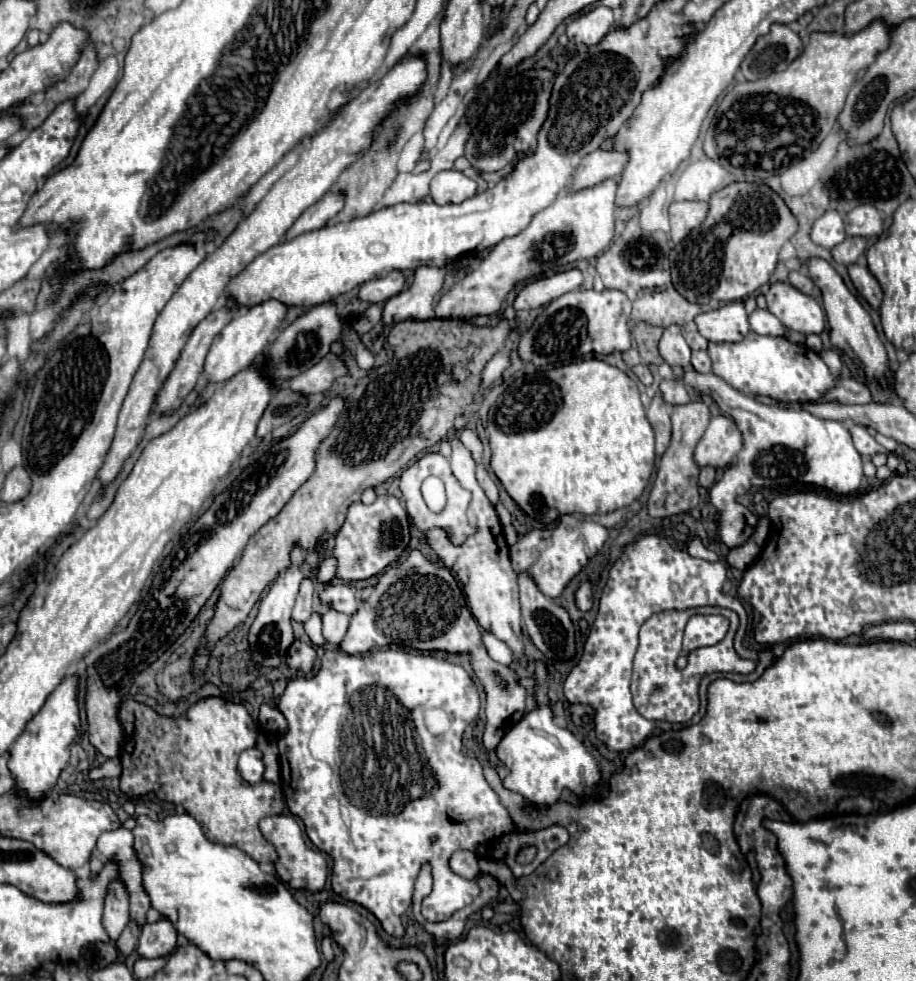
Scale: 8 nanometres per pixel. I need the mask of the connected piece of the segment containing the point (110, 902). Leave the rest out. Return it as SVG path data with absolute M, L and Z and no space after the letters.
M113 883L109 887L109 895L105 899L103 911L103 927L111 941L117 941L121 931L129 923L129 897L121 883Z

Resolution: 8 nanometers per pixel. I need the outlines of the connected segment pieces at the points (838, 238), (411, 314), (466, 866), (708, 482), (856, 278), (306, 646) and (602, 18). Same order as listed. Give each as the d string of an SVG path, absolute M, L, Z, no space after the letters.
M827 211L825 215L821 215L811 229L811 239L825 247L825 249L833 249L835 245L839 245L845 239L845 225L843 225L843 217L837 211Z
M417 267L409 289L385 301L383 323L391 325L405 319L427 321L433 319L433 299L441 291L447 269L443 267Z
M457 851L451 857L451 869L467 879L473 879L479 875L479 865L477 865L477 857L469 851Z
M703 467L701 473L699 473L699 485L709 489L715 483L715 477L717 477L717 469L715 467Z
M853 263L849 265L849 277L855 285L855 289L859 291L859 295L873 307L879 309L881 301L883 301L883 289L877 283L877 279L871 275L871 271L867 269L867 265L863 263Z
M295 641L287 651L285 663L287 663L289 669L309 673L313 669L313 665L315 665L315 647L311 643Z
M597 5L581 13L567 25L567 37L577 45L591 47L597 45L609 33L611 25L613 25L613 11L609 7Z

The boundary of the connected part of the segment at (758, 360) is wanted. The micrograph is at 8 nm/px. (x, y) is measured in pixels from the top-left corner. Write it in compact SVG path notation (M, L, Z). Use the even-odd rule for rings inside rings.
M751 331L741 343L709 343L707 353L713 361L713 373L743 395L763 395L781 403L801 403L821 399L837 383L837 377L831 375L829 367L815 351L791 343L785 337L757 335Z

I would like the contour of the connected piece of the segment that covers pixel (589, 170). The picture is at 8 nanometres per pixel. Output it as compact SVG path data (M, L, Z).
M597 149L583 157L579 169L573 175L571 189L583 189L597 185L609 177L619 177L625 169L627 155L625 151L611 151L611 149Z

